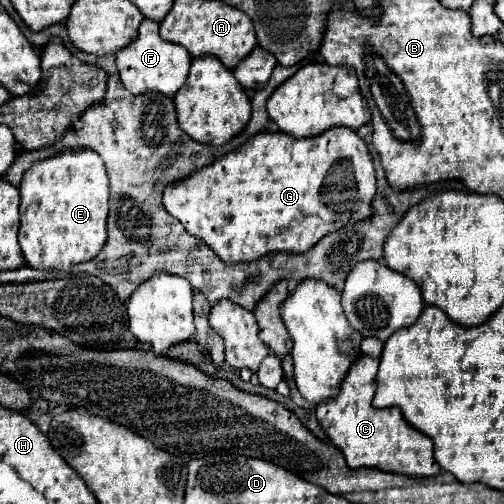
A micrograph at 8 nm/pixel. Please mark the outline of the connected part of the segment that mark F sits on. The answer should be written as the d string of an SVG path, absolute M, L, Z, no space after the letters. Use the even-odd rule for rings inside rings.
M144 20L140 24L138 38L124 50L116 54L116 66L120 72L120 80L134 96L140 96L144 92L160 92L168 98L174 98L174 94L184 86L184 80L188 78L192 56L188 56L186 48L180 48L180 44L172 44L160 38L158 24L152 20Z

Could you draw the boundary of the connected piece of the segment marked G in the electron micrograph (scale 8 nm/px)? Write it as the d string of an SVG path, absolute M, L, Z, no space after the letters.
M330 128L328 132L320 134L320 136L314 136L314 138L304 138L304 140L298 140L298 138L292 138L290 134L284 134L284 132L262 132L262 134L256 134L250 142L246 142L240 150L236 152L230 152L226 156L222 156L220 160L216 160L216 164L210 164L194 174L190 174L188 178L176 182L176 184L170 184L166 190L164 190L164 206L166 210L178 218L184 228L188 230L188 234L204 240L216 254L222 262L230 262L230 264L236 264L236 262L254 262L270 252L294 252L294 254L302 254L306 252L308 248L314 248L314 244L318 244L320 238L324 238L326 234L334 232L334 230L340 230L344 228L346 224L354 224L354 222L360 222L360 220L368 220L372 218L372 200L374 200L374 194L376 194L376 174L374 174L374 164L372 164L372 156L368 154L368 146L366 142L352 130L348 128Z

